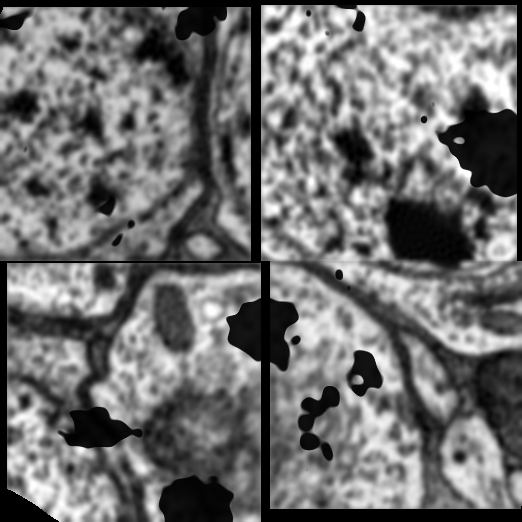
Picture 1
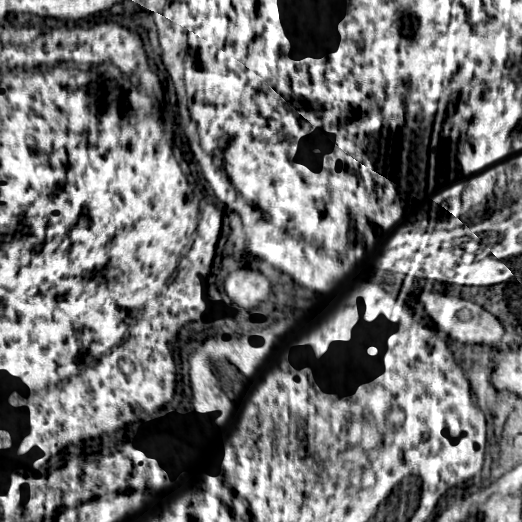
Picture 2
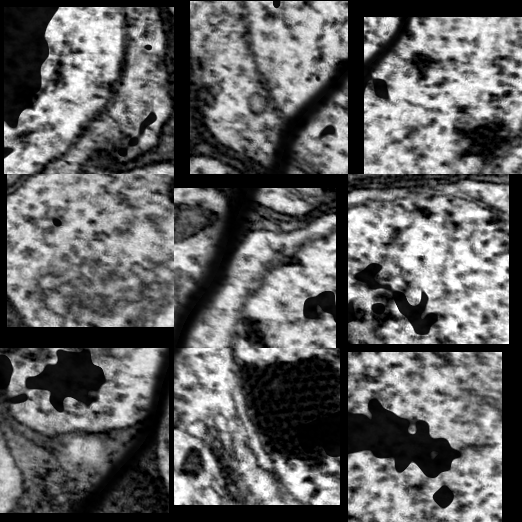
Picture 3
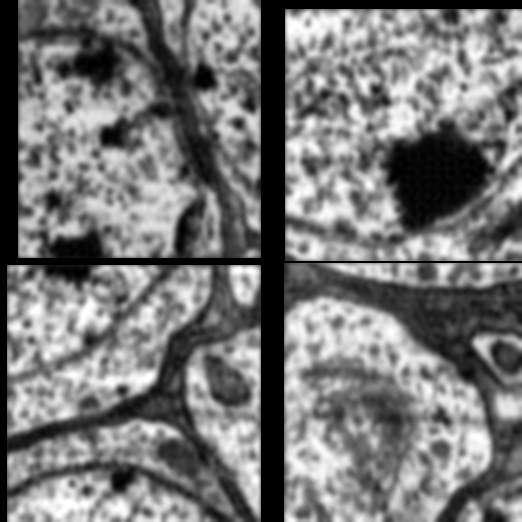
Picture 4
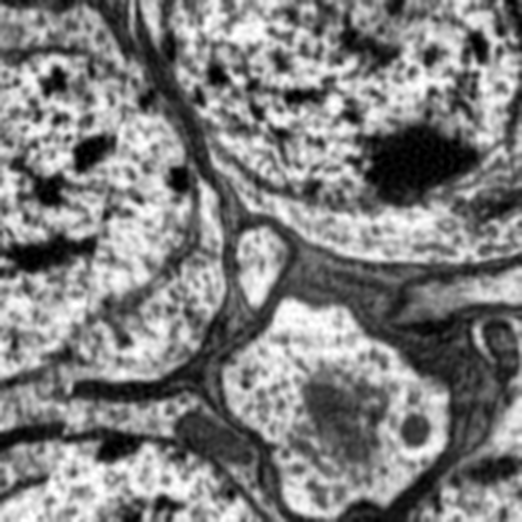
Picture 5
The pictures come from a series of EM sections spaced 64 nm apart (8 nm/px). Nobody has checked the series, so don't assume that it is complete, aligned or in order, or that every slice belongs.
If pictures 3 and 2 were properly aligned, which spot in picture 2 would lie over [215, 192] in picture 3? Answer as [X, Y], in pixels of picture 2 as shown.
[203, 369]

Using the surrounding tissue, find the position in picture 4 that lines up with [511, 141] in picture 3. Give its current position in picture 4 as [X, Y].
[97, 45]

